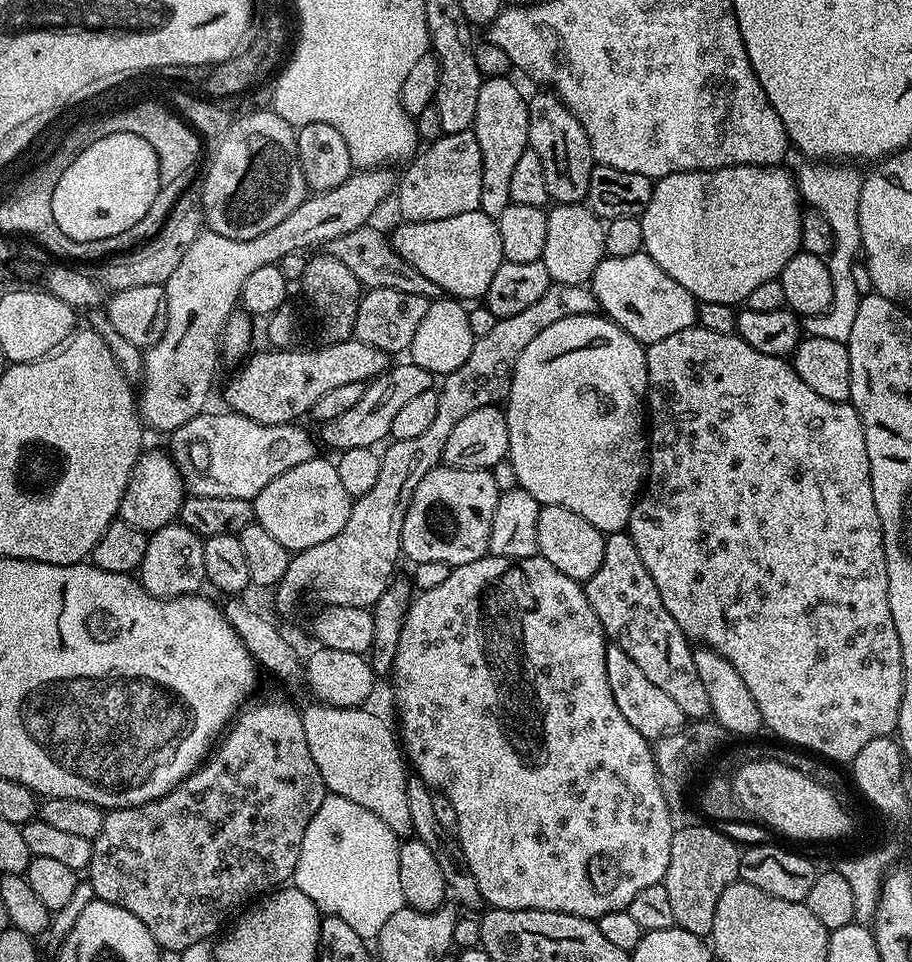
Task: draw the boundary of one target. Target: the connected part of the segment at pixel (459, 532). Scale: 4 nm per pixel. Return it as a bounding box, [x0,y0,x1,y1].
[400,466,500,566]

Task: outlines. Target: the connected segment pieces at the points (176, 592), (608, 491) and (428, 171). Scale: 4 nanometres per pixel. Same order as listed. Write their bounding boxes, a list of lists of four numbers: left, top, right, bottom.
[[138,522,206,600],[504,314,649,533],[394,130,482,221]]

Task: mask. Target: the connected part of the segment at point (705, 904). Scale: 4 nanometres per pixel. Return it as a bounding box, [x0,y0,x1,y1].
[662,824,741,938]

